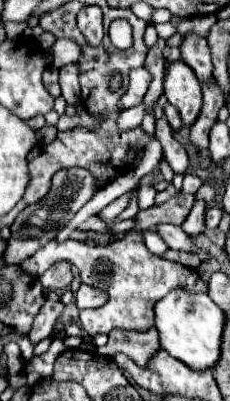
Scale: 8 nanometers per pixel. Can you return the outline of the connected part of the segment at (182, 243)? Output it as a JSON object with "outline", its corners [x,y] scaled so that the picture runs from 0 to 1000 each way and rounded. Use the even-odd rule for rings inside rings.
{"outline":[[[687,559],[687,584],[696,584],[696,594],[713,594],[713,603],[722,603],[739,618],[757,618],[757,623],[809,623],[809,628],[861,628],[870,643],[878,643],[878,653],[913,648],[913,633],[887,628],[878,618],[843,613],[835,599],[800,584],[791,569],[748,564],[748,559]]]}

